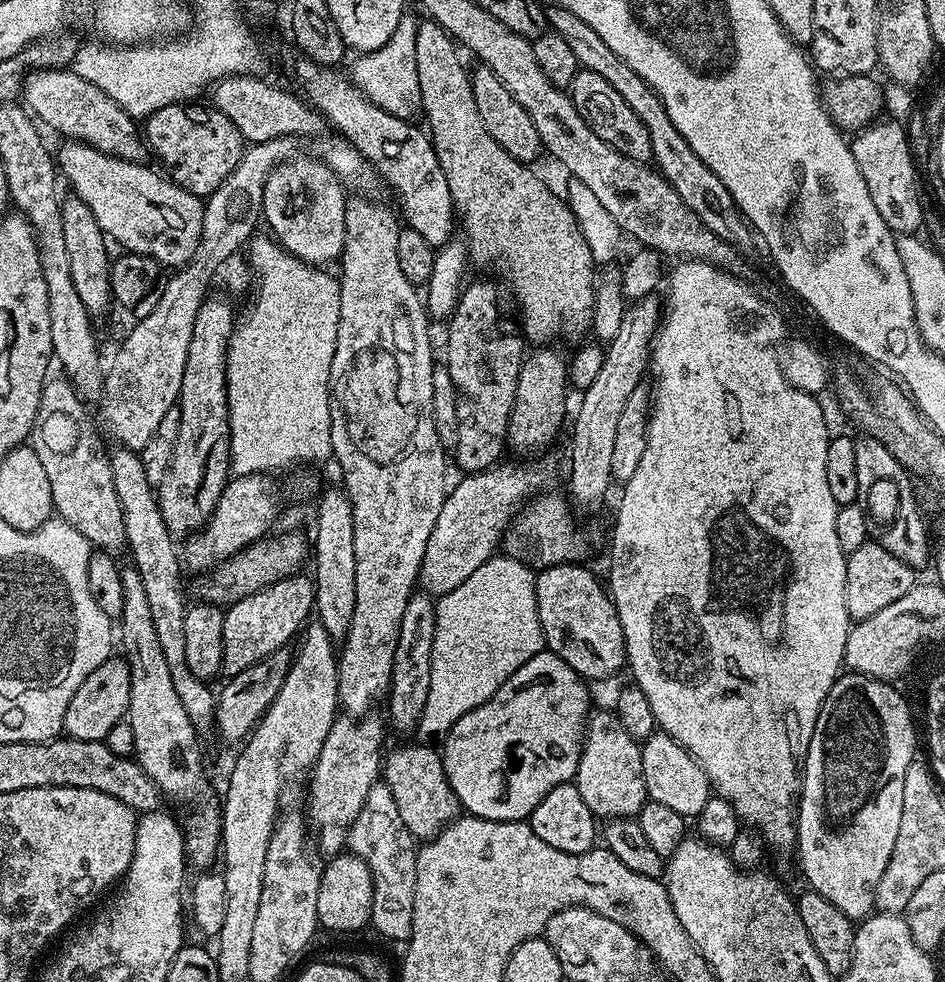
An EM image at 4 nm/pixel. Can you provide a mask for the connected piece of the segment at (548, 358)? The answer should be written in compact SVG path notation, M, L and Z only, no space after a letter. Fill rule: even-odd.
M540 346L525 355L518 374L514 406L510 410L507 447L521 452L521 457L536 458L556 440L564 424L564 399L570 393L569 361L556 346Z

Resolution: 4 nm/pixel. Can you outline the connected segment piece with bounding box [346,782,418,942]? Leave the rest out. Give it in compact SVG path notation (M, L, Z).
M383 782L373 784L364 799L356 821L348 831L347 851L362 858L372 875L374 898L372 899L371 927L377 928L388 940L406 942L412 937L414 918L414 874L416 873L417 841L406 830L394 796Z

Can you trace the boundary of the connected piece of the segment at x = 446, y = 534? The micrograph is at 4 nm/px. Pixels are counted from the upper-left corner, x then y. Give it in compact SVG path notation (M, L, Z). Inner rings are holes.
M501 462L481 472L461 475L461 480L447 489L420 567L418 584L429 596L439 598L454 586L462 586L478 566L497 555L508 525L525 503L545 487L548 476L542 469L535 468L532 462L520 463L524 464Z

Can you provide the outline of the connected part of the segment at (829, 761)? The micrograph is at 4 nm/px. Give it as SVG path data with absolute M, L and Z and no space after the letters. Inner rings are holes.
M845 671L837 676L834 686L830 686L830 694L822 702L822 710L818 714L818 722L814 726L814 734L810 738L808 753L804 756L802 765L802 779L800 781L800 795L796 810L796 847L800 852L800 872L808 879L807 887L811 891L822 894L826 902L834 902L842 914L846 914L859 922L873 911L876 903L876 887L882 882L882 874L886 872L886 862L890 862L890 854L894 854L894 842L898 842L898 825L902 823L902 786L906 778L906 770L910 762L917 759L916 752L916 724L912 721L912 712L904 701L902 693L889 681L876 680L861 672Z

